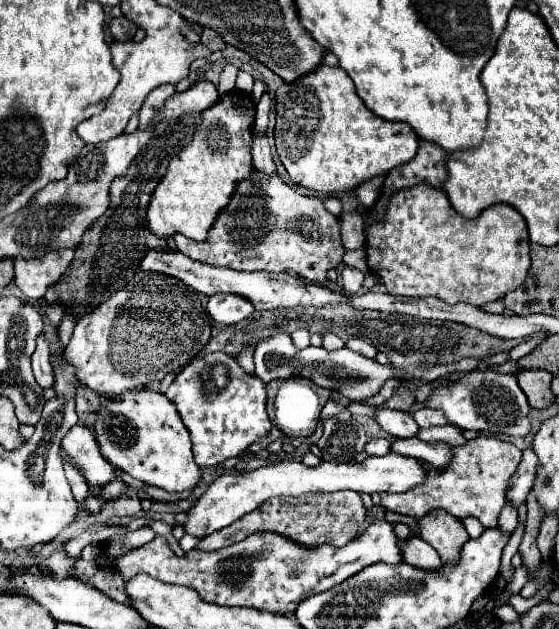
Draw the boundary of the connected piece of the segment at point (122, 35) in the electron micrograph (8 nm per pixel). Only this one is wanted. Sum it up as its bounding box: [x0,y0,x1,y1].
[110,17,138,41]

